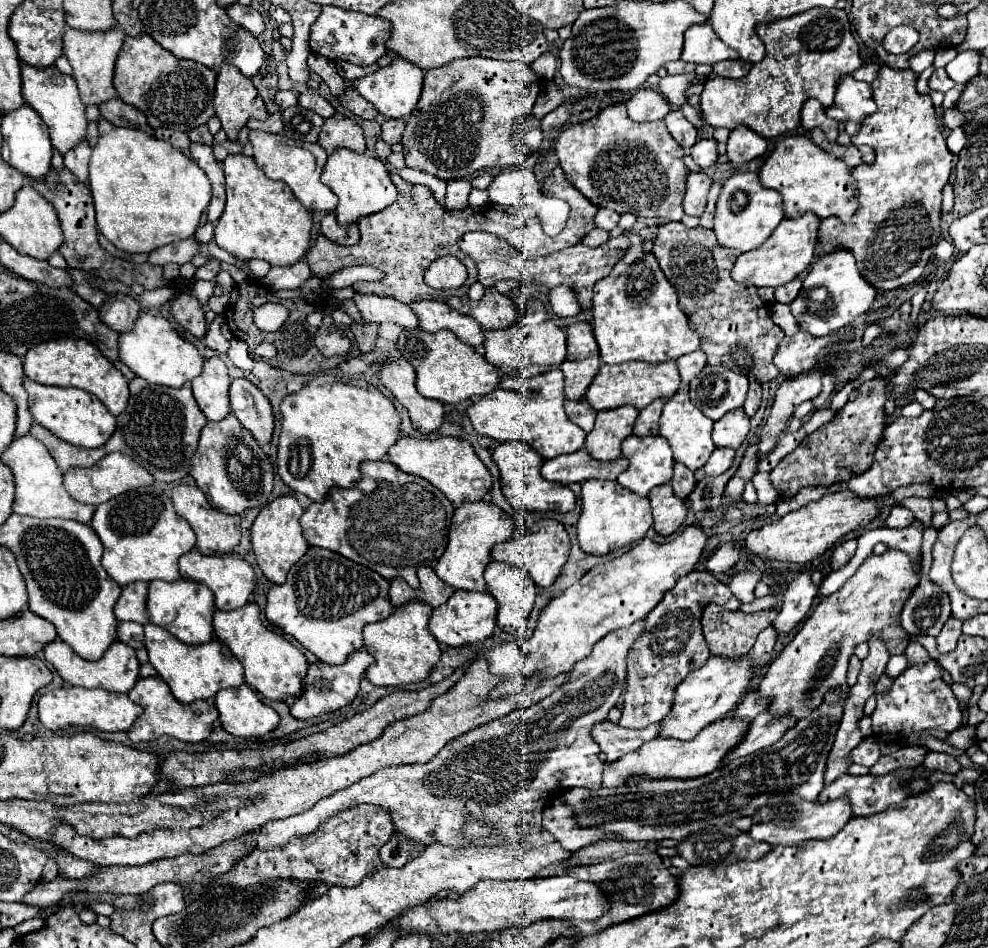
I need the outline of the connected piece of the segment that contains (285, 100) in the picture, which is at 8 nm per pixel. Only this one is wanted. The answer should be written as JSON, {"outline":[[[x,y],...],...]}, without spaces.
{"outline":[[[278,90],[276,92],[276,104],[284,110],[284,108],[288,108],[288,106],[296,106],[298,104],[298,96],[294,94],[294,92],[290,92],[290,90]]]}

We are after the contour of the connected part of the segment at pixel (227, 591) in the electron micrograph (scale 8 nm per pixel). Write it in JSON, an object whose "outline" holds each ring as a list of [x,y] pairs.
{"outline":[[[196,550],[184,554],[180,558],[180,576],[206,584],[212,594],[218,610],[236,610],[248,602],[250,592],[254,590],[254,570],[252,566],[240,558],[238,554],[222,554],[222,556],[204,556]]]}

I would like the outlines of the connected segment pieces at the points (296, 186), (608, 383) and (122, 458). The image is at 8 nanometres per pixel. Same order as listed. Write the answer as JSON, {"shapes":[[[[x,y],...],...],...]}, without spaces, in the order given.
{"shapes":[[[[252,130],[250,142],[254,146],[254,160],[256,160],[258,168],[272,180],[284,180],[306,210],[332,212],[336,208],[338,200],[336,200],[334,192],[320,180],[320,174],[322,174],[326,158],[328,158],[326,150],[320,144],[309,143],[308,146],[297,146],[279,134],[266,134],[262,130]]],[[[666,360],[658,364],[650,364],[650,362],[626,362],[626,364],[614,364],[614,366],[602,364],[600,372],[588,386],[586,400],[596,410],[610,410],[622,404],[632,404],[636,410],[642,410],[656,398],[674,396],[678,386],[680,386],[680,374],[678,374],[676,360]]],[[[112,452],[108,456],[104,456],[100,462],[96,462],[90,468],[72,468],[64,474],[64,488],[68,490],[68,494],[84,504],[104,504],[108,500],[112,500],[118,494],[130,492],[130,490],[138,490],[138,488],[146,488],[152,486],[156,480],[154,476],[144,470],[142,466],[138,466],[130,456],[122,454],[122,452]]]]}

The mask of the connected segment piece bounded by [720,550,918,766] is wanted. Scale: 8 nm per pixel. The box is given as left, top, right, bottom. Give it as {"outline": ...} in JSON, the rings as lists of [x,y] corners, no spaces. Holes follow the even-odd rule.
{"outline":[[[886,550],[880,556],[868,556],[856,574],[838,592],[822,598],[792,642],[774,658],[774,662],[770,662],[766,674],[760,678],[756,694],[770,698],[766,708],[770,714],[762,712],[750,722],[748,734],[744,734],[744,738],[738,742],[740,746],[732,748],[720,766],[756,750],[768,748],[788,728],[810,716],[810,712],[814,712],[814,708],[824,702],[822,698],[826,692],[846,684],[848,660],[854,654],[854,648],[868,640],[870,634],[880,632],[890,654],[904,654],[908,646],[908,632],[900,626],[900,610],[916,584],[918,576],[914,574],[910,556],[900,550]],[[772,714],[790,716],[796,722],[788,718],[774,718]]]}

